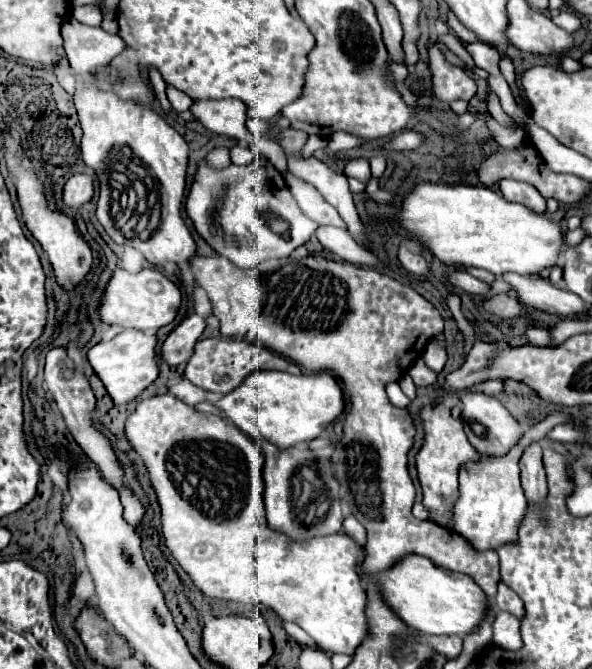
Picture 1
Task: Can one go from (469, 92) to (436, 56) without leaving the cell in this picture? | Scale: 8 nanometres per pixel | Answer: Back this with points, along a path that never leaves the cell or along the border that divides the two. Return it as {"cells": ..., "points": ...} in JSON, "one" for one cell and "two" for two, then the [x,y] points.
{"cells":"one","points":[[465,82],[448,69]]}

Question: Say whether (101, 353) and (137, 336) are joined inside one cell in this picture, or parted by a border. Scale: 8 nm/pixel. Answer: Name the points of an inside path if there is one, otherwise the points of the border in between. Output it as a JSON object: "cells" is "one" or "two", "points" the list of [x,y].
{"cells":"one","points":[[126,359]]}

